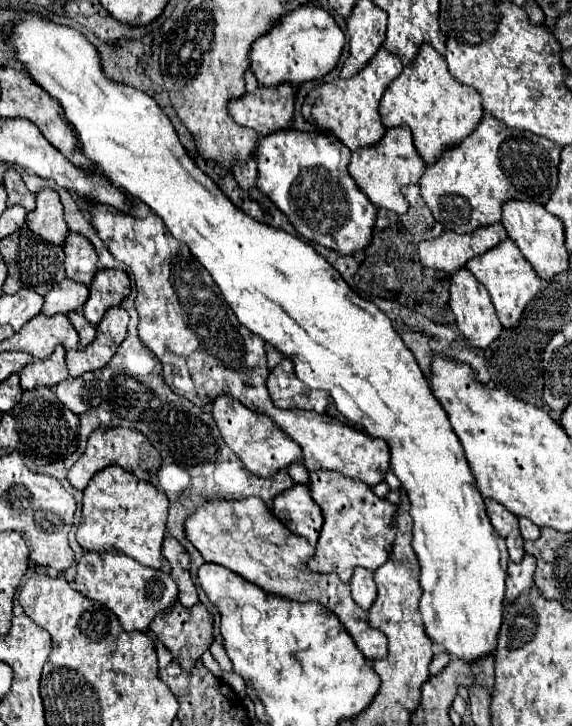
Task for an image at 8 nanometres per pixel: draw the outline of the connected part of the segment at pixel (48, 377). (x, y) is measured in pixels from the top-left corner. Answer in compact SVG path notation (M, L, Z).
M58 346L50 358L46 360L34 360L20 372L20 386L22 390L32 390L36 386L56 386L58 382L66 380L68 368L66 368L66 350Z

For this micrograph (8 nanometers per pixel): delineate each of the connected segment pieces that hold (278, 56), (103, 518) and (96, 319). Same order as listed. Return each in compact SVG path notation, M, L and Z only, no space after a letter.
M314 4L302 6L302 10L294 10L294 14L282 18L282 22L278 22L266 38L258 38L258 42L254 42L250 68L262 86L274 88L280 84L292 84L298 88L300 84L324 78L330 70L334 70L344 42L344 32L326 10Z
M110 466L102 472L98 472L88 488L84 490L84 502L82 502L82 522L76 530L78 544L88 552L122 552L140 564L146 564L150 568L168 572L170 564L162 558L162 542L166 536L166 516L168 516L168 498L160 490L156 490L150 482L140 480L132 476L130 472L122 470L120 466Z
M100 270L90 286L90 298L82 306L82 316L98 326L106 310L116 308L130 294L130 278L124 270Z

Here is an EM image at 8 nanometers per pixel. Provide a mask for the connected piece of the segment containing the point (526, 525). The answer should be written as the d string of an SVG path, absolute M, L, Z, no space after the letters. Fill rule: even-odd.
M518 518L518 524L520 524L520 534L522 534L524 540L534 540L534 538L538 538L540 528L534 526L534 522L530 522L530 520L526 520L526 518Z

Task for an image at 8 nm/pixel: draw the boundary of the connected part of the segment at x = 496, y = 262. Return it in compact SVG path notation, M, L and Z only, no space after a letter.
M510 238L502 242L502 246L496 246L494 250L488 250L486 254L482 254L482 258L472 258L466 264L466 268L488 290L492 304L496 308L498 320L504 328L514 328L518 324L524 308L528 306L530 300L536 298L542 286L540 278L530 270L530 264L526 262L526 258L522 258L522 252L514 246L514 242L510 242Z

